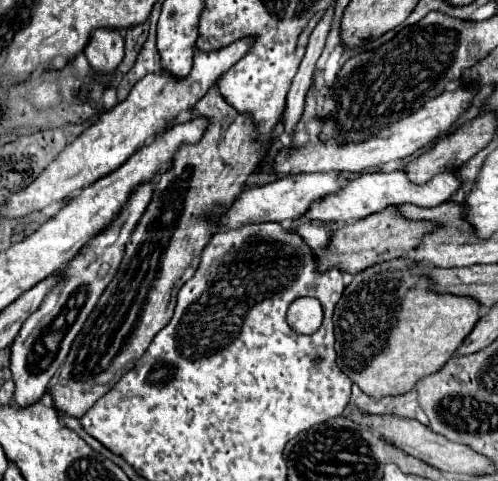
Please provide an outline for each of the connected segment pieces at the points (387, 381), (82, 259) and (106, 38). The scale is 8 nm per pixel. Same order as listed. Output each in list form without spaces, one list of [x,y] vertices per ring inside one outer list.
[[[398,257],[356,273],[334,309],[338,367],[372,397],[406,393],[422,377],[442,369],[442,365],[456,353],[480,319],[482,305],[474,297],[458,297],[452,293],[434,291],[430,279],[410,271],[410,263],[414,261],[408,257]]]
[[[146,185],[146,189],[138,189],[138,193],[134,193],[134,201],[130,201],[130,205],[122,209],[122,217],[118,217],[118,221],[114,221],[114,225],[110,225],[106,233],[100,233],[90,245],[86,245],[86,249],[78,257],[74,257],[74,261],[70,261],[70,265],[66,267],[66,281],[62,283],[62,289],[54,289],[54,293],[50,293],[50,297],[46,297],[46,301],[42,303],[42,309],[32,313],[32,317],[28,317],[26,323],[22,325],[18,337],[14,339],[10,347],[12,349],[10,371],[16,385],[14,389],[16,407],[34,405],[46,393],[52,377],[64,363],[70,351],[70,345],[80,333],[86,317],[94,309],[106,285],[116,275],[118,265],[124,255],[124,245],[130,239],[146,205],[150,203],[152,191],[154,189]]]
[[[98,29],[92,33],[84,55],[90,67],[98,73],[110,73],[118,69],[124,59],[124,37],[120,31],[102,31]]]

